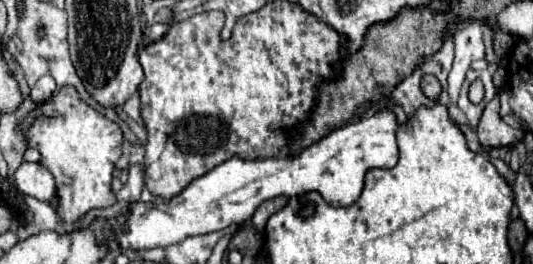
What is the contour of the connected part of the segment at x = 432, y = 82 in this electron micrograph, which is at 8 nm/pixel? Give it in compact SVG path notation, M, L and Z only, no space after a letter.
M423 76L421 78L421 90L425 96L429 98L437 98L437 92L441 90L441 86L437 84L437 80L433 76Z

